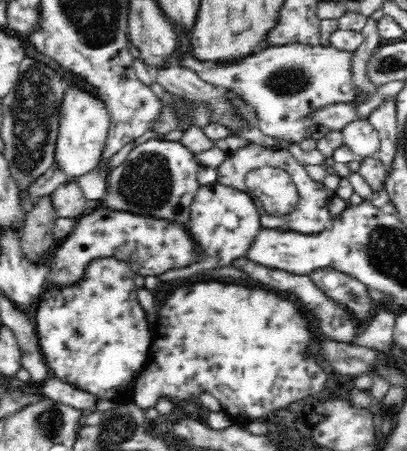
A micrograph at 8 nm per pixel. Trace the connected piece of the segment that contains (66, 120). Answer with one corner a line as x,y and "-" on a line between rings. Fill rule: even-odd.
70,85
60,106
59,116
54,162
64,173
74,178
90,173
100,165
108,137
111,121
106,105
91,93

